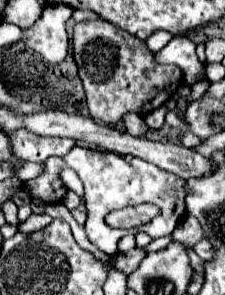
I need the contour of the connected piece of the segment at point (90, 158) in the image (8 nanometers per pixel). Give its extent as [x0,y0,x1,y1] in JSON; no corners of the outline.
[24,145,186,253]

